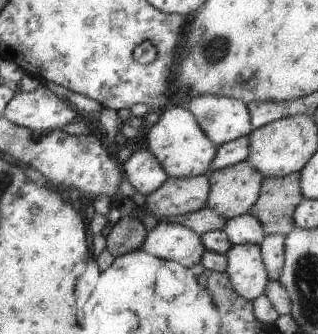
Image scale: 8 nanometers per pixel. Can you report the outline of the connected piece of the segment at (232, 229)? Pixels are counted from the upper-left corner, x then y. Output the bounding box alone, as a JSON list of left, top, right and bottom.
[225,212,267,245]

